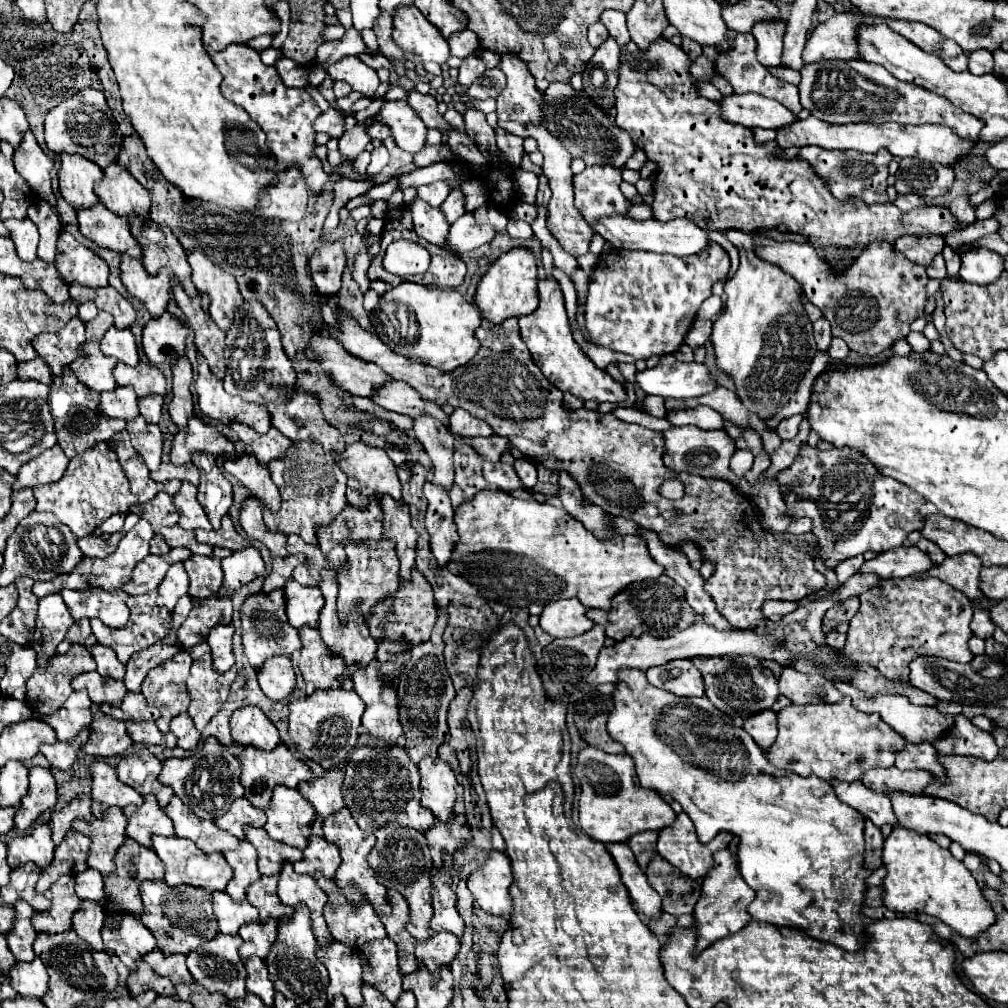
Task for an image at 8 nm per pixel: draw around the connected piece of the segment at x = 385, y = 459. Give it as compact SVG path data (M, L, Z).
M355 442L351 446L345 446L339 456L335 456L339 468L347 474L347 502L355 508L367 506L367 496L371 494L391 494L395 500L401 498L401 482L397 478L397 468L391 464L391 458L381 448L371 448L363 442Z

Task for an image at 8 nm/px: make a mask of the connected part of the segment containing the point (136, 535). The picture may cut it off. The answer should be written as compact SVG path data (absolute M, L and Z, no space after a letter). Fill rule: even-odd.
M141 518L141 520L135 524L135 528L129 530L129 532L121 538L121 542L119 542L119 546L115 548L113 554L105 556L103 560L95 560L95 558L85 556L85 558L75 566L75 570L71 570L69 574L57 576L57 578L51 580L51 582L35 582L35 584L33 584L33 594L39 596L39 598L43 598L43 596L47 596L47 594L61 592L63 588L71 588L71 590L87 590L87 588L107 588L107 590L109 590L109 588L119 588L121 584L125 584L125 582L131 578L133 568L149 554L149 542L151 542L151 538L153 538L153 528L151 528L151 524L149 524L147 520Z

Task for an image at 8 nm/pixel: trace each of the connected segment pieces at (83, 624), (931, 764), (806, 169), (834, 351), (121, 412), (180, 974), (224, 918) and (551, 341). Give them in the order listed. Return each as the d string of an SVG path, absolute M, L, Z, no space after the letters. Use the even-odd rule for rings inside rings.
M77 620L71 628L69 628L69 632L67 632L67 636L65 636L65 640L63 642L59 642L59 646L57 646L57 652L59 654L65 654L75 642L79 642L79 644L83 644L85 642L85 638L91 634L91 626L89 626L89 620Z
M907 742L905 750L897 752L895 766L899 770L931 770L939 778L945 776L941 764L937 762L935 748L929 742L921 742L921 744Z
M661 37L652 42L647 52L639 52L639 48L629 42L625 48L621 48L621 76L619 86L615 90L617 96L617 116L615 122L619 128L629 132L631 140L637 148L641 148L649 160L655 160L659 164L657 180L653 182L653 218L655 220L671 220L671 218L689 218L705 232L709 230L727 230L735 228L741 232L751 232L755 228L777 228L783 226L789 232L799 232L817 248L817 254L821 260L829 264L831 254L827 254L829 246L849 250L843 256L837 256L837 272L849 266L859 252L873 240L883 242L895 242L895 238L905 234L941 234L959 230L959 220L951 216L949 208L943 206L927 206L927 208L915 208L911 212L901 212L891 202L887 204L863 204L863 200L837 200L831 190L827 188L827 182L807 164L801 156L795 156L795 160L779 160L779 156L767 156L767 152L775 152L779 148L775 142L757 144L753 138L751 128L743 128L741 124L727 124L719 116L719 104L703 98L697 88L693 86L689 78L691 58L677 46L673 46L668 39ZM625 54L633 54L635 58L643 60L657 60L659 68L653 68L649 72L637 72L631 70L625 62Z
M833 338L833 340L831 340L831 348L829 348L829 356L831 356L833 360L843 362L843 360L849 356L849 348L847 348L847 344L845 344L843 340Z
M119 386L111 392L103 392L99 398L99 410L109 418L135 418L139 416L137 396L133 388Z
M159 948L143 956L143 960L159 974L171 978L171 982L193 982L187 966L185 966L185 956L163 956Z
M213 892L213 912L223 934L237 934L243 924L259 918L255 906L251 906L247 900L243 904L235 904L227 892Z
M543 278L539 280L537 286L539 286L539 308L529 316L519 318L521 338L527 344L533 362L541 368L547 380L551 380L551 384L555 384L561 392L571 392L575 396L581 396L584 401L596 399L599 403L610 402L616 406L623 403L627 398L623 386L617 384L607 372L599 370L573 340L559 282L555 278Z

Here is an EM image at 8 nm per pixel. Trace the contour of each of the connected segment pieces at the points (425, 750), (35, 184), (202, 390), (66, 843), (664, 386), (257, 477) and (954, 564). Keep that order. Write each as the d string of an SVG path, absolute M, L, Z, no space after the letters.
M439 610L435 628L431 638L411 650L409 662L401 668L399 676L399 716L403 724L403 732L407 736L407 754L413 762L419 762L425 756L437 754L439 744L447 738L447 710L449 702L455 698L453 682L447 674L445 660L443 660L443 630L447 628L447 612Z
M27 130L27 136L23 136L23 144L19 144L19 150L15 150L13 162L15 170L29 182L33 194L47 200L55 208L55 196L51 190L53 160L41 150L31 130Z
M197 356L197 362L199 362L199 376L195 380L195 390L197 390L197 398L199 398L199 408L205 416L209 416L213 420L219 420L223 424L234 423L237 420L237 422L253 428L259 434L265 434L269 431L272 424L264 405L247 402L239 396L227 394L225 388L223 388L223 382L217 376L213 376L213 372L209 370L207 360L203 360L203 356Z
M77 830L67 832L65 840L55 848L55 856L53 862L43 868L39 880L37 880L37 892L45 894L49 890L49 886L63 874L67 876L75 876L79 874L85 864L87 864L87 854L89 854L89 844L91 840L87 836L83 836Z
M673 354L661 356L661 362L655 368L637 372L637 384L647 394L675 400L697 398L711 392L711 388L717 388L717 382L711 378L705 364L685 364Z
M245 448L243 454L235 456L233 460L225 460L225 470L235 476L253 496L257 496L271 512L277 512L281 506L281 496L277 486L271 480L271 474L265 466L261 466L251 450Z
M963 552L959 556L947 556L937 568L929 570L927 574L915 576L915 578L935 576L935 578L951 584L953 588L965 592L971 600L983 598L983 606L989 608L991 600L987 600L979 590L979 570L981 570L979 556L975 556L973 552Z

